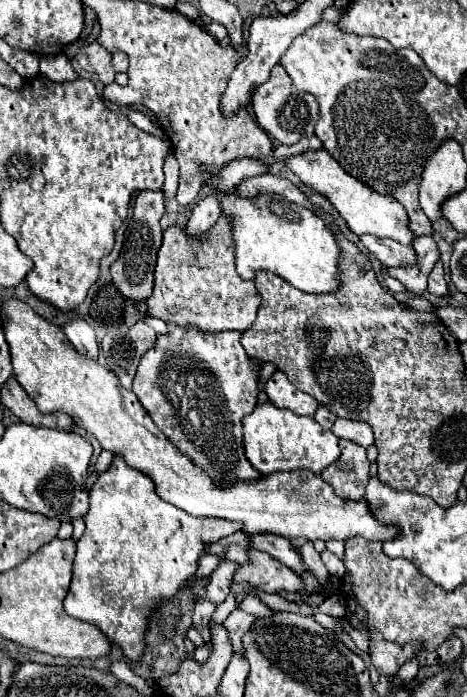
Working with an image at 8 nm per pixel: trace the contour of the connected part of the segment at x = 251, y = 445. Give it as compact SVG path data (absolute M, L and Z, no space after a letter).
M271 403L257 405L253 413L243 419L243 445L249 463L261 473L269 475L275 471L309 469L311 473L321 473L339 457L337 437L325 431L313 417L301 417L293 411L279 409Z

